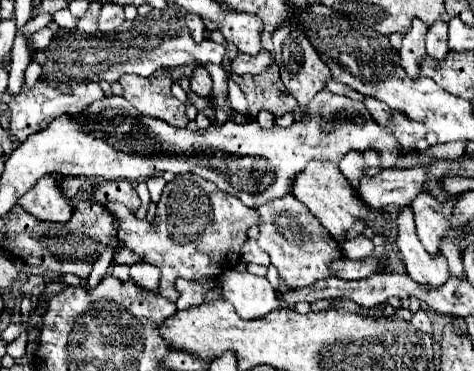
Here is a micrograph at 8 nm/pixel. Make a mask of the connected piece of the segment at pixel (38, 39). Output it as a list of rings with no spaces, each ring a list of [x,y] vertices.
[[[52,26],[42,28],[40,32],[34,34],[34,46],[36,46],[36,48],[46,48],[46,46],[50,44],[50,40],[54,38],[54,34],[56,34],[56,30],[54,30]]]

